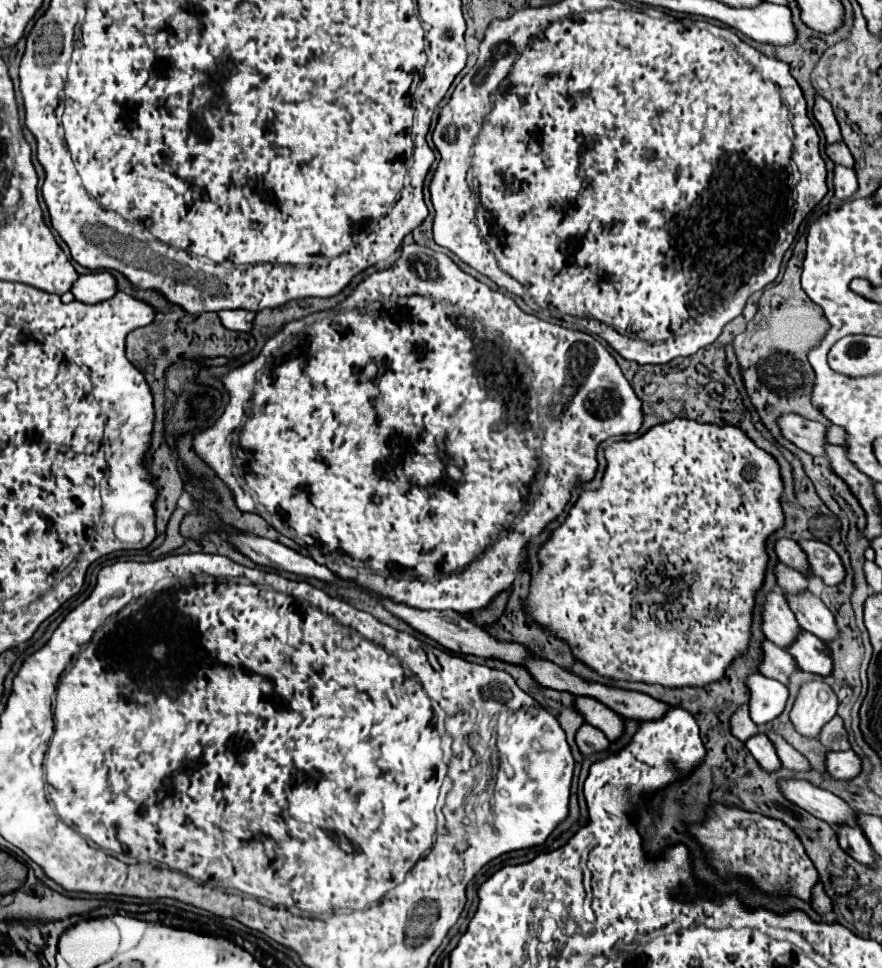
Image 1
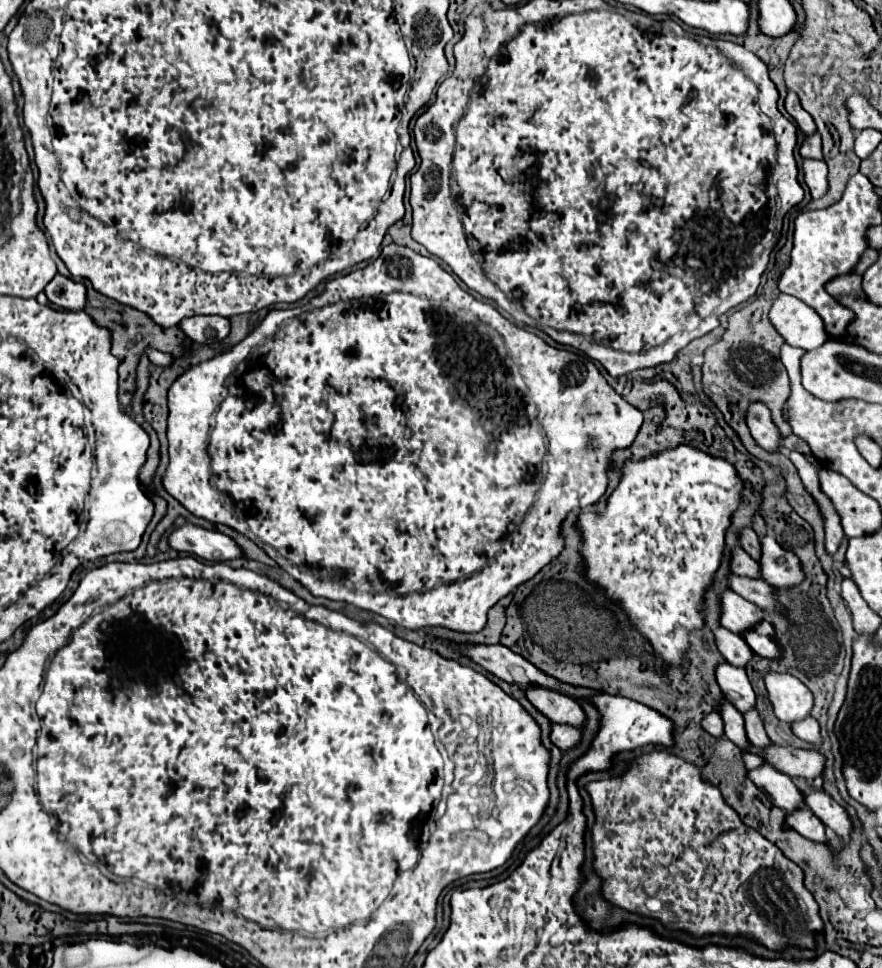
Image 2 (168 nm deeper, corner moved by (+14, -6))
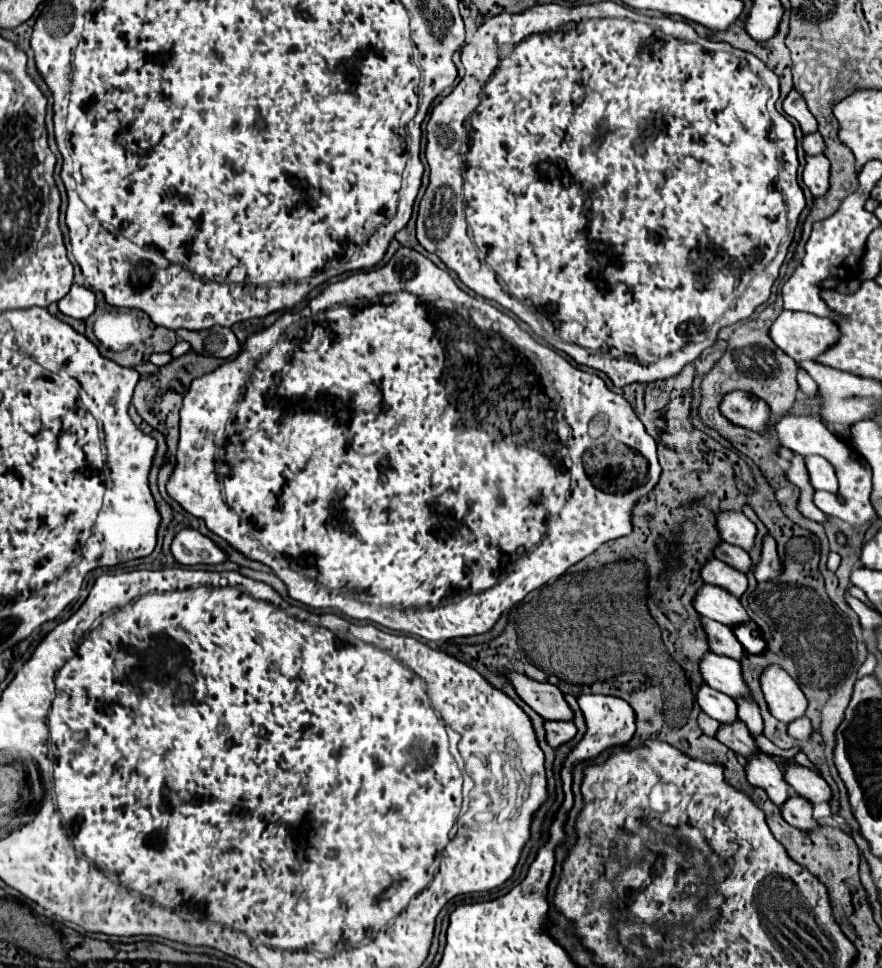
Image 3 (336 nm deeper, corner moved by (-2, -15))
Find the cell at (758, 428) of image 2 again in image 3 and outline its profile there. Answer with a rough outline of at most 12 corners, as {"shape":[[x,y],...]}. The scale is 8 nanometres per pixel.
{"shape":[[730,391],[720,411],[736,425],[764,433],[770,407],[744,391]]}

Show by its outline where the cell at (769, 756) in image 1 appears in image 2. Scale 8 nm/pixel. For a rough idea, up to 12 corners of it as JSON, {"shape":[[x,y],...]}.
{"shape":[[726,700],[720,702],[724,736],[738,748],[748,746],[742,714]]}

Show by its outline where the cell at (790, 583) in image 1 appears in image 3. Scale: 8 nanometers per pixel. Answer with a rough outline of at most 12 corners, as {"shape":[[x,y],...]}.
{"shape":[[720,543],[714,553],[720,561],[748,573],[750,555],[736,545]]}

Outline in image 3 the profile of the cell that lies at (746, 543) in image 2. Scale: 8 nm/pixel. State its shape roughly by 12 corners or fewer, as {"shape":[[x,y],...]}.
{"shape":[[720,513],[726,543],[752,551],[756,525],[744,513]]}

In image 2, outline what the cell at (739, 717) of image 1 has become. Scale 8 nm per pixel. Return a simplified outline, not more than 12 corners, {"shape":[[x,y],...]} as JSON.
{"shape":[[718,712],[704,716],[700,724],[716,738],[724,736]]}

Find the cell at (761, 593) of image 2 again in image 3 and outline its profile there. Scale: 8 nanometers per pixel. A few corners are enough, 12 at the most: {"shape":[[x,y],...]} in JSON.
{"shape":[[712,559],[702,569],[702,579],[736,597],[748,589],[744,573]]}

